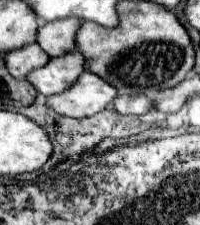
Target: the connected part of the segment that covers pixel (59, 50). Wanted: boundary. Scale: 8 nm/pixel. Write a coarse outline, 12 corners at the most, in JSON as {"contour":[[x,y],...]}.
{"contour":[[79,19],[41,23],[37,45],[49,57],[75,51]]}

